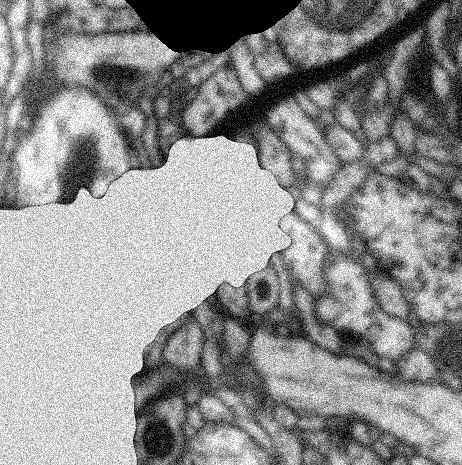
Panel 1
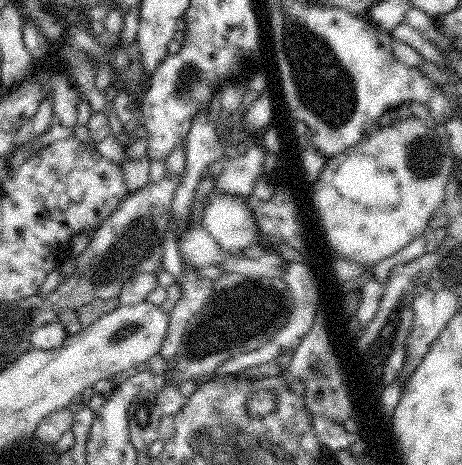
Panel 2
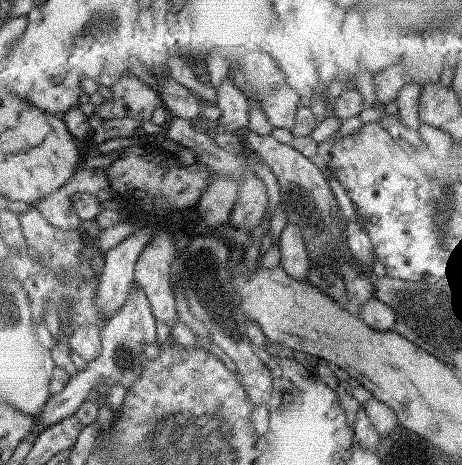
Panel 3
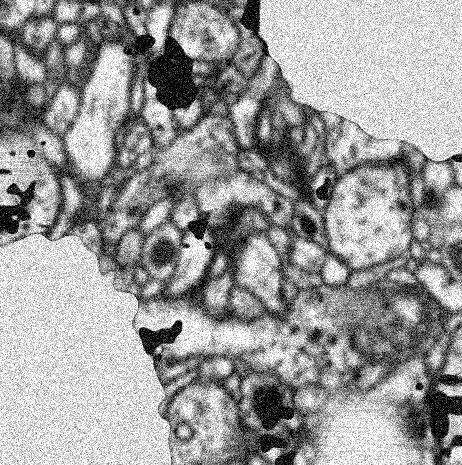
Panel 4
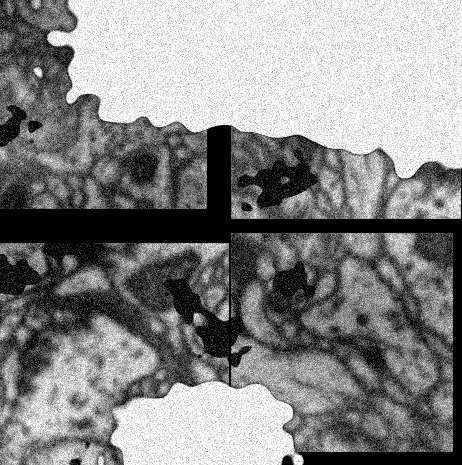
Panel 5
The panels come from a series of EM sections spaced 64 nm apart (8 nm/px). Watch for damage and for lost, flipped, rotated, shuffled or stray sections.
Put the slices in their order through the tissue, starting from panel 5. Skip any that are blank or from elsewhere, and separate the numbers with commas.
5, 4, 1, 3, 2

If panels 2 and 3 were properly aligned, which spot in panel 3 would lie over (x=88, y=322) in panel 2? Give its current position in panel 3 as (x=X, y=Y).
(x=333, y=296)

